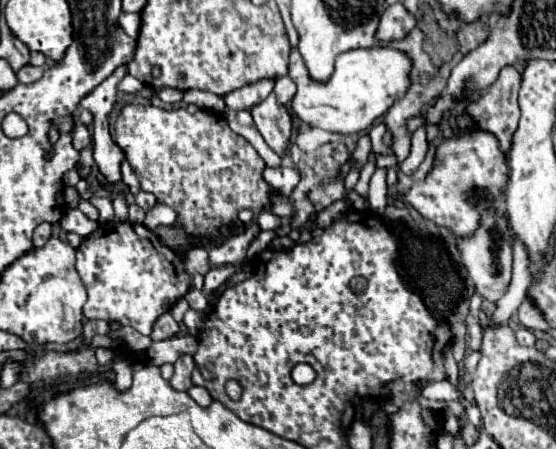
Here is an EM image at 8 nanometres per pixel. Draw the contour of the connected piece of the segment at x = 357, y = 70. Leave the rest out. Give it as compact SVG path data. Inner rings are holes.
M296 47L289 55L288 75L297 85L297 95L291 101L295 115L311 125L325 129L329 133L353 135L365 131L373 125L377 117L387 113L387 109L405 95L409 87L411 59L391 47L371 47L345 51L335 59L335 71L329 81L319 83L309 79L307 67Z

